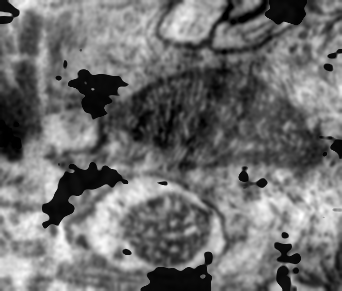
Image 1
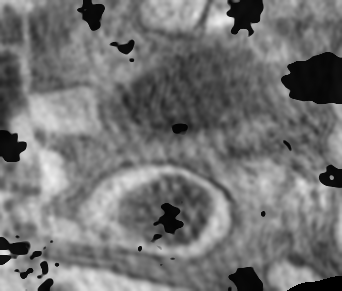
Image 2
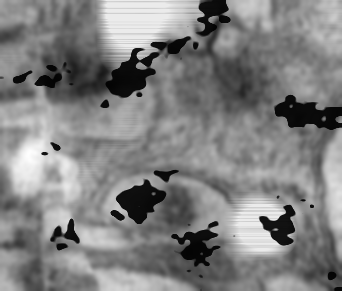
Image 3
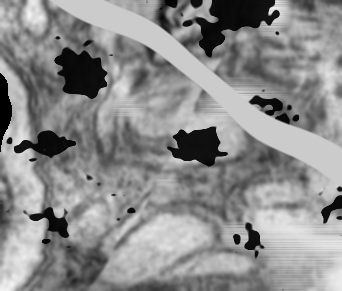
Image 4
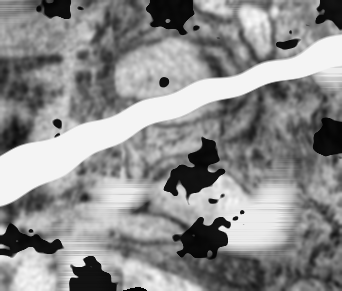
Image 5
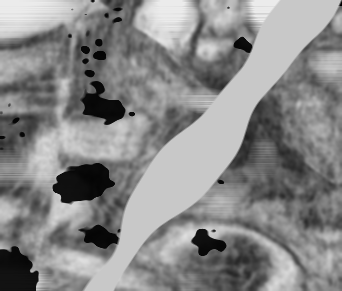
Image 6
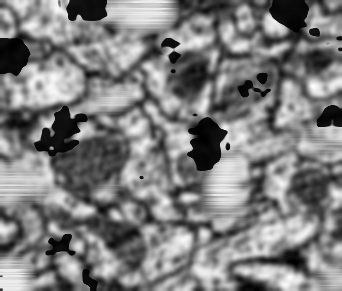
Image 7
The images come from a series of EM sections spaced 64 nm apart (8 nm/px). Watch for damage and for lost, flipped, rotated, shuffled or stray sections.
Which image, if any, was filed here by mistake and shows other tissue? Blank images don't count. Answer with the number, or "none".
7

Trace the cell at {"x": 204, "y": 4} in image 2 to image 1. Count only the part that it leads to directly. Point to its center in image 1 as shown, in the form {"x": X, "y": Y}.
{"x": 189, "y": 24}

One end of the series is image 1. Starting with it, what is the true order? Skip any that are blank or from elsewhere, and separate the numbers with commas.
1, 2, 6, 3, 5, 4

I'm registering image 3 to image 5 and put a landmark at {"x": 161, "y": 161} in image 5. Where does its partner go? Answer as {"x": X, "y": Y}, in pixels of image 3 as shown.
{"x": 121, "y": 177}

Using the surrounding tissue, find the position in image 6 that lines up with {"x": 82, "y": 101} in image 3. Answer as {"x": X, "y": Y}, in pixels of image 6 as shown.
{"x": 98, "y": 127}

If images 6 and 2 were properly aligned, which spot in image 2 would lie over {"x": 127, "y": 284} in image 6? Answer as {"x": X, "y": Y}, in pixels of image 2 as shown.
{"x": 85, "y": 241}

